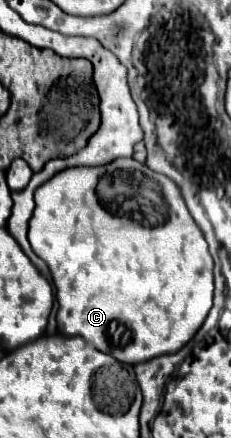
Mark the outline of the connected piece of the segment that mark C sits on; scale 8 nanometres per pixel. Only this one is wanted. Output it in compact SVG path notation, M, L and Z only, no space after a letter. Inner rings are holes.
M117 158L105 166L95 166L95 168L67 168L63 172L55 174L51 180L47 180L47 184L41 184L35 190L35 212L29 222L29 242L31 242L33 252L49 266L49 272L53 272L53 284L57 288L57 302L59 302L59 310L57 310L59 332L67 334L67 336L81 336L85 342L93 344L99 352L111 354L115 360L119 360L123 364L133 366L133 364L151 360L159 354L171 354L175 350L181 350L195 336L195 332L205 322L205 318L211 310L211 304L213 304L213 260L211 260L207 242L205 242L199 226L191 218L177 184L163 174L151 172L145 164L139 164L133 158ZM131 170L139 170L139 174L147 174L147 178L151 178L151 182L159 182L159 190L163 190L159 194L163 194L163 206L167 206L163 226L139 226L139 222L131 222L131 218L127 218L127 214L119 214L119 206L115 206L115 202L119 202L119 190L123 190L123 174L131 174Z

